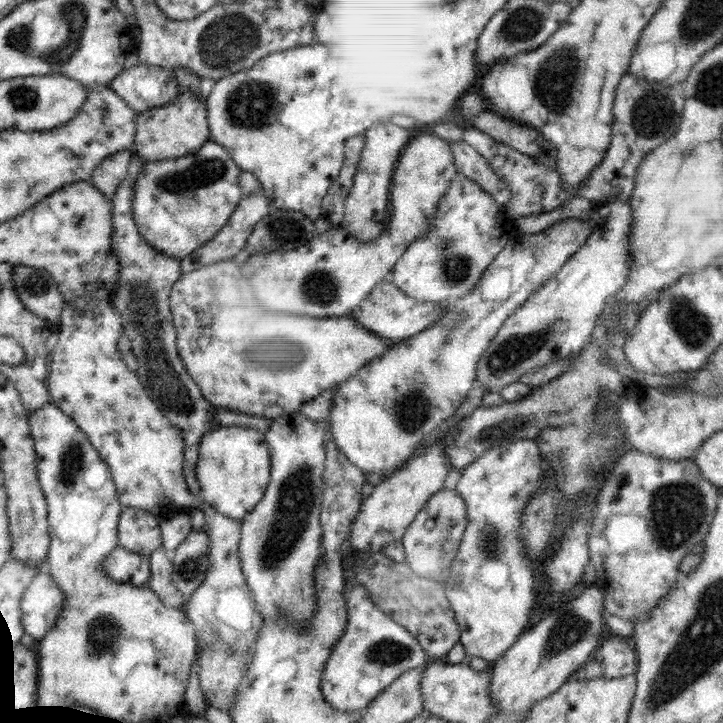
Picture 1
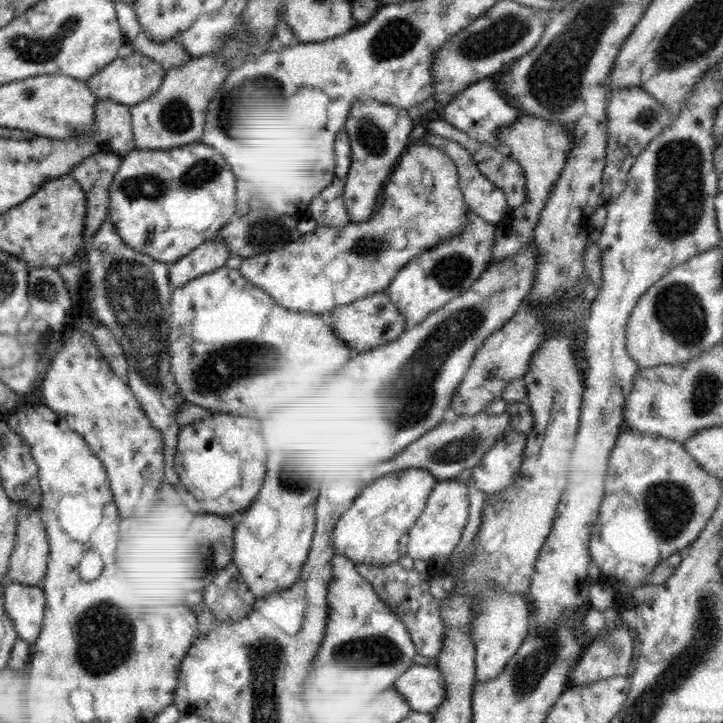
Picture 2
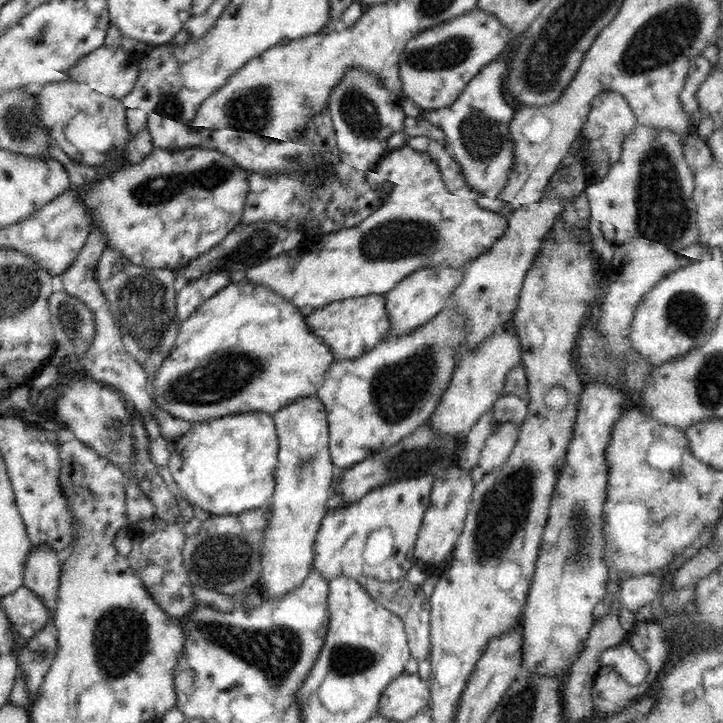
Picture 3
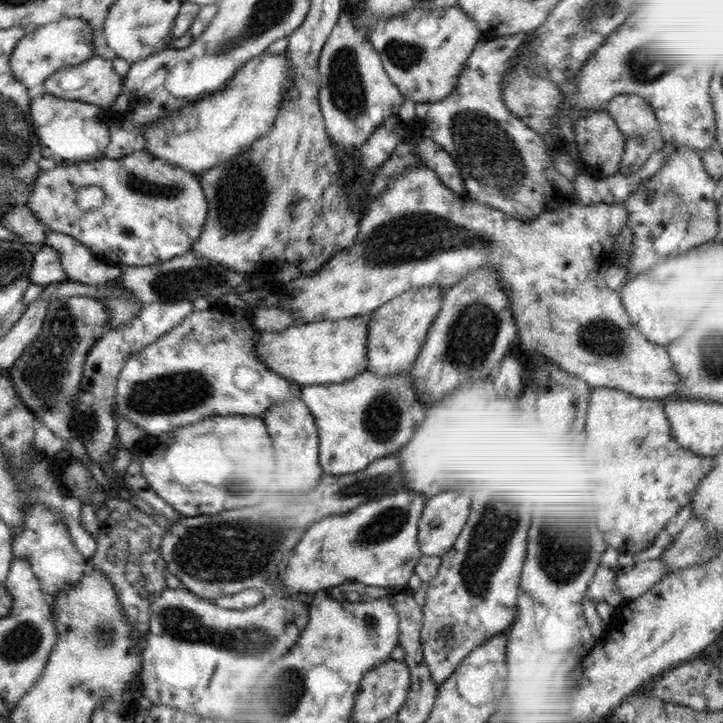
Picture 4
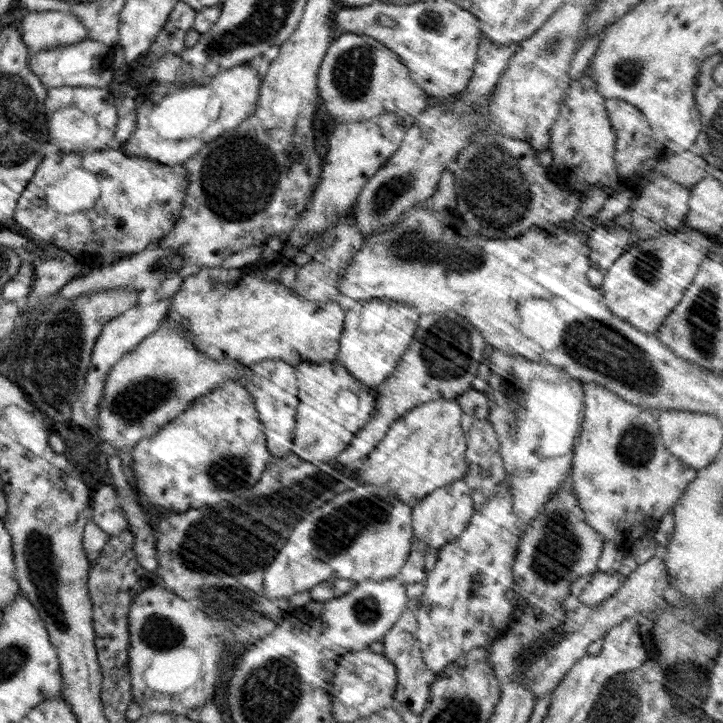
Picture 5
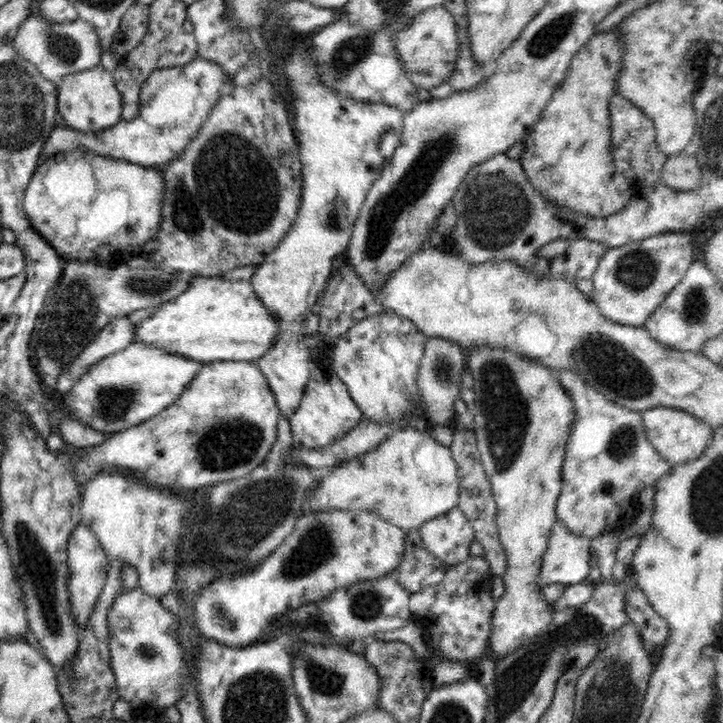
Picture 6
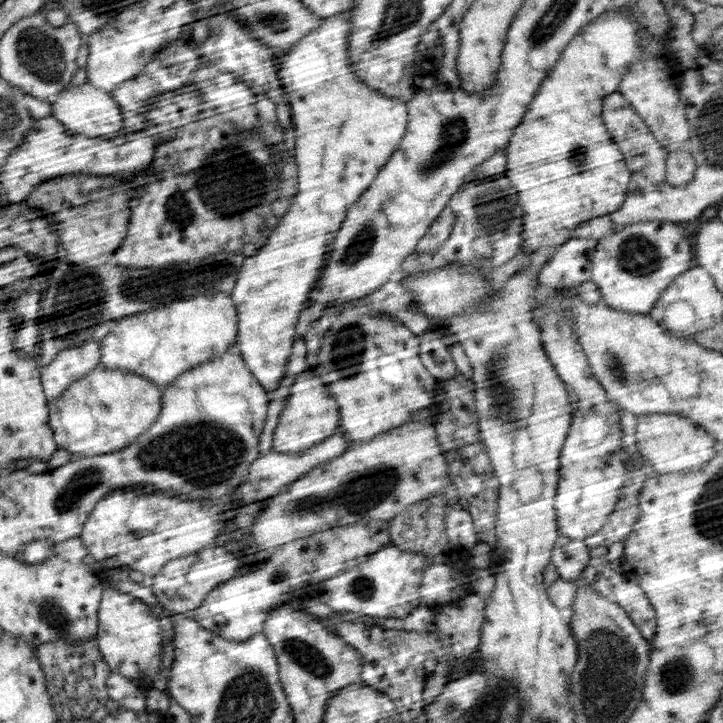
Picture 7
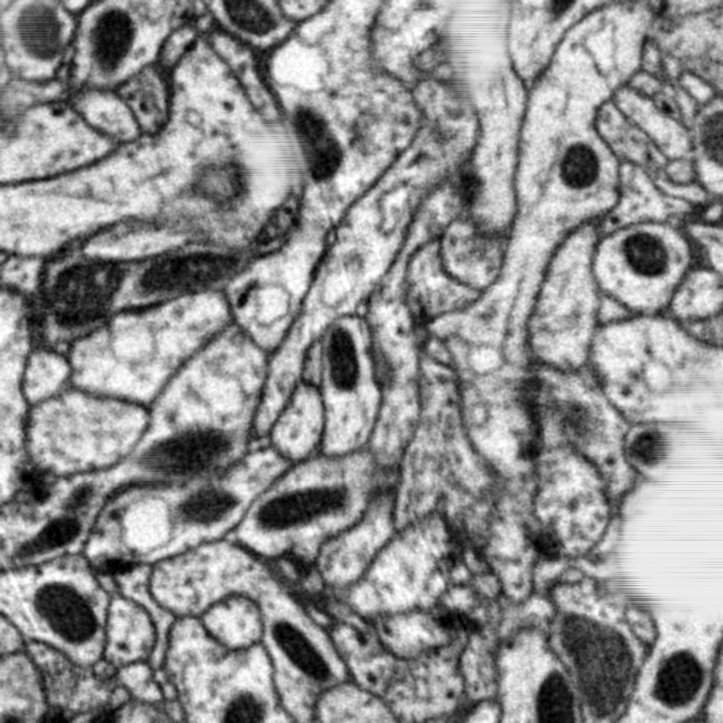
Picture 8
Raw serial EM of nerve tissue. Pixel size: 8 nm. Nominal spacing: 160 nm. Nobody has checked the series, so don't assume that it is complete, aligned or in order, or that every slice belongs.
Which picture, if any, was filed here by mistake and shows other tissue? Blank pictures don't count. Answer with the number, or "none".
none

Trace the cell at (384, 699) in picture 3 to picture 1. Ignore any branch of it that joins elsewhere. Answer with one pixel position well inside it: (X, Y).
(468, 703)

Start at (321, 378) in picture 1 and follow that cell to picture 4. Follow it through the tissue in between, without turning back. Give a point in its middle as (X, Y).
(186, 377)

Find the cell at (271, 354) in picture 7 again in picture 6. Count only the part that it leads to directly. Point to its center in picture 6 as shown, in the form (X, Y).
(340, 144)

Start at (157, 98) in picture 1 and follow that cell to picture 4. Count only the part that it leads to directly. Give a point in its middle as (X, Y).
(93, 81)

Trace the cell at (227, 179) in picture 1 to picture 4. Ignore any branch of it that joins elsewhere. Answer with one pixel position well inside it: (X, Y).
(150, 209)

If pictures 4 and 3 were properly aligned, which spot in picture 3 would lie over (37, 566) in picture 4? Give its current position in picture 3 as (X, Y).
(55, 579)

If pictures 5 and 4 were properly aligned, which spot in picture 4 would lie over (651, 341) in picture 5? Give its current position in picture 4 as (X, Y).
(663, 341)

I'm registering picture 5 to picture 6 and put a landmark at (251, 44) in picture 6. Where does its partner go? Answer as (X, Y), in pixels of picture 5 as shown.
(267, 52)

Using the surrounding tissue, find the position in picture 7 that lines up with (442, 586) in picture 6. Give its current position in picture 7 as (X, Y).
(443, 571)

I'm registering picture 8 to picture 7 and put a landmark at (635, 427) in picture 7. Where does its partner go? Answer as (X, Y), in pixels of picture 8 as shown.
(641, 438)

